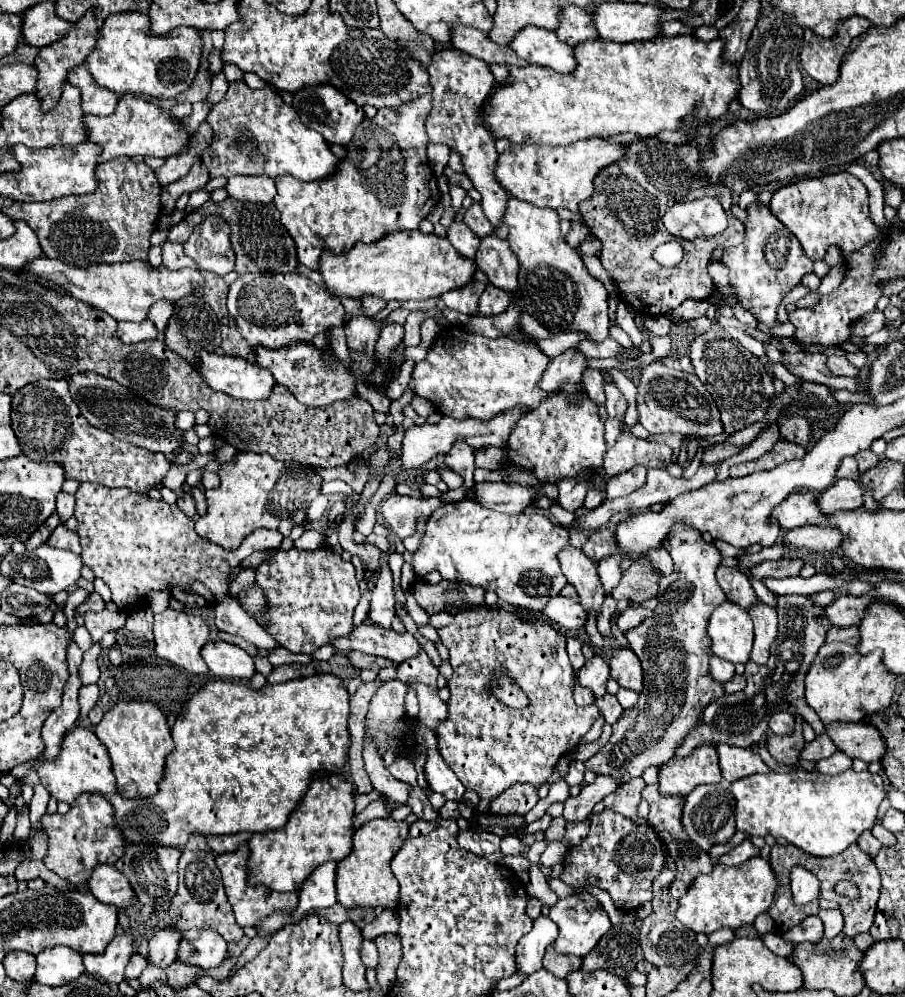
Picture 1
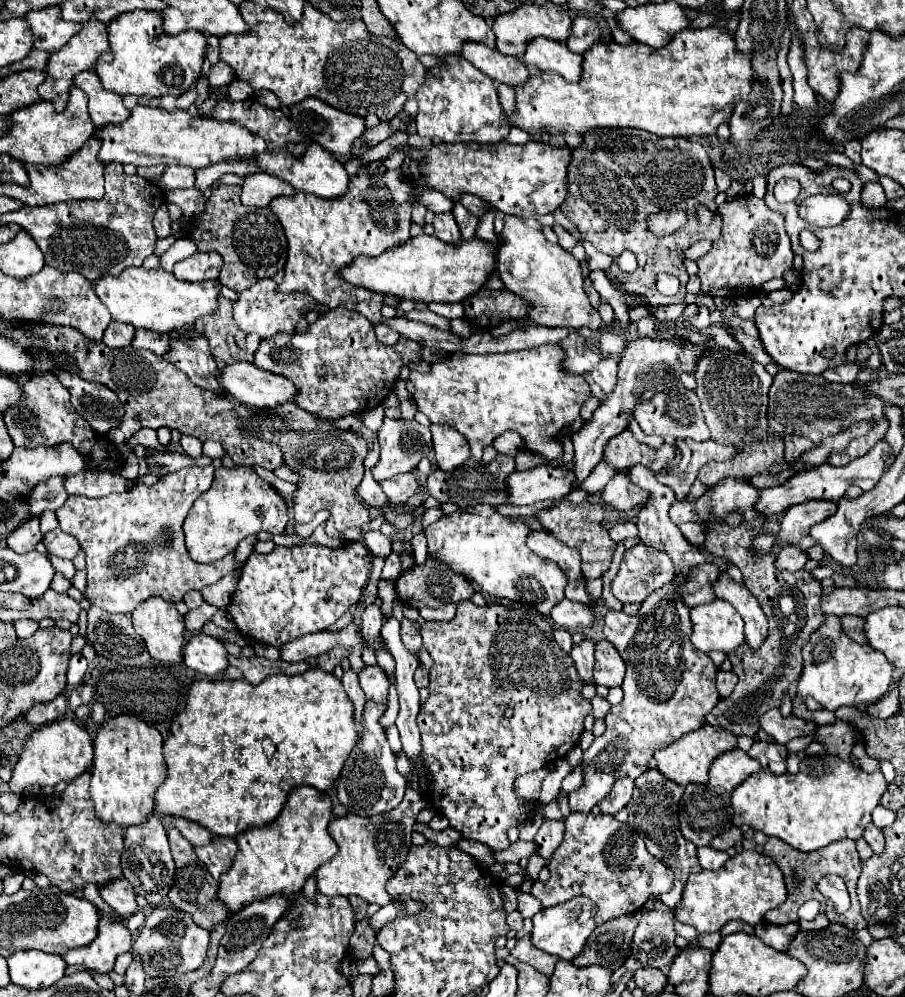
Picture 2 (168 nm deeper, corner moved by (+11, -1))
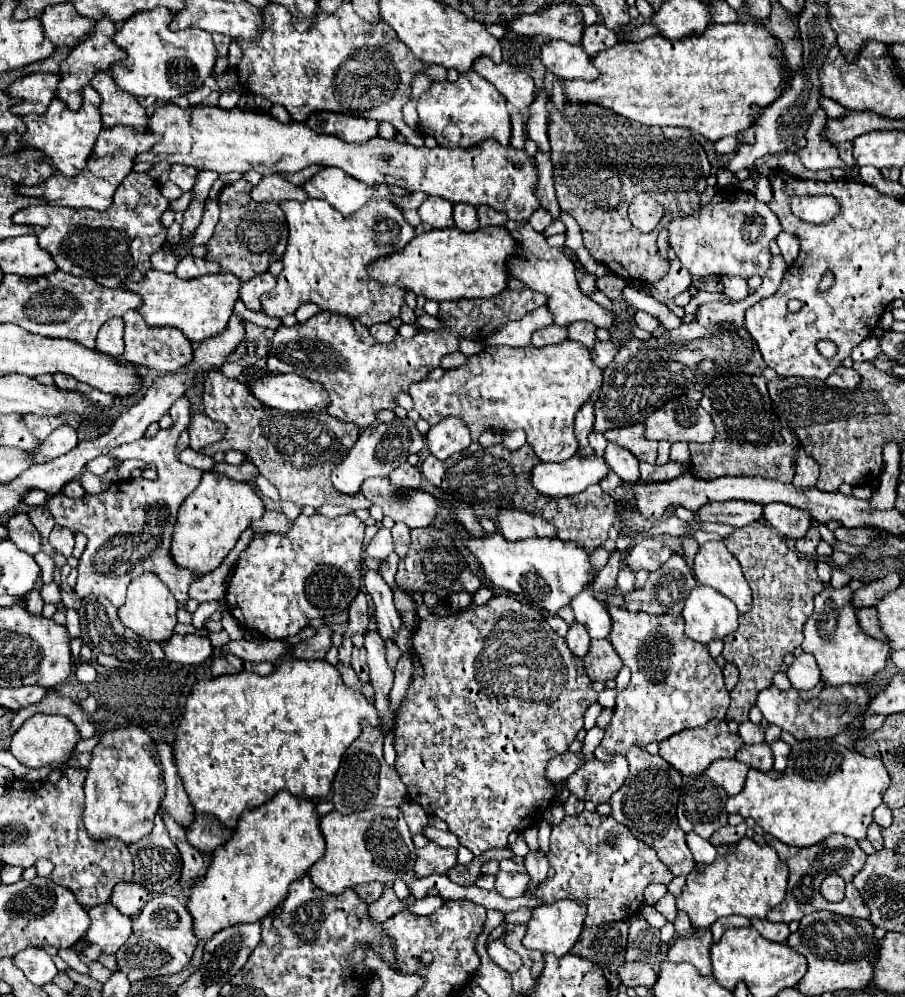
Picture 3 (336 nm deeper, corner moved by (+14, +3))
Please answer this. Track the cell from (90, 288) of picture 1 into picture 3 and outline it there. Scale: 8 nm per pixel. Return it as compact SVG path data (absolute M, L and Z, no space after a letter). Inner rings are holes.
M134 269L123 286L127 292L143 298L137 312L145 318L147 326L171 326L181 330L191 342L201 342L221 332L233 314L233 304L239 296L241 282L233 274L209 274L193 280L181 280L175 274L147 270L141 274Z

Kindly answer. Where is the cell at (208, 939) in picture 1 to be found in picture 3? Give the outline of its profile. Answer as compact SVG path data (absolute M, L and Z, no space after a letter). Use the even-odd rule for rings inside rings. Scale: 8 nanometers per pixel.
M157 896L145 904L141 914L133 922L133 934L125 946L117 952L117 962L125 974L129 974L129 980L141 980L141 978L153 978L153 976L165 976L165 974L177 974L191 966L191 958L195 952L195 946L199 944L199 938L193 932L193 916L189 914L185 902L177 896Z

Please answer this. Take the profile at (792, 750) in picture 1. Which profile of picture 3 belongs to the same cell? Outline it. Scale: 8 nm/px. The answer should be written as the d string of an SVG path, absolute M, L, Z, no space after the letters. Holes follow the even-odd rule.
M767 742L763 744L743 744L741 750L737 750L737 756L735 756L739 762L749 762L751 768L757 768L757 770L771 770L773 768L773 752L771 752L771 746Z

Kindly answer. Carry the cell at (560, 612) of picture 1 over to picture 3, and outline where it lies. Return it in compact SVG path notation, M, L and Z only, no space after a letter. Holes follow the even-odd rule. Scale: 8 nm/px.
M589 590L577 594L569 606L573 608L575 620L587 628L591 638L607 638L609 622L611 622L609 612L599 600L593 598Z

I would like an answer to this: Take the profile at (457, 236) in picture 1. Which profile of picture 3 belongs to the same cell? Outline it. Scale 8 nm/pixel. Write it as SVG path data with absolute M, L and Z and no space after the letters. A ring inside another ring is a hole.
M429 196L421 208L419 208L419 216L423 222L431 224L433 228L451 228L453 224L453 204L445 202L443 198L433 198Z

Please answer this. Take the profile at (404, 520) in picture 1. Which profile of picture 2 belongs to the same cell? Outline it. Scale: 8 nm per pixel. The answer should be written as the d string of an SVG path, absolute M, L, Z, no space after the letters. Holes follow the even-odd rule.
M404 472L404 474L398 474L392 480L382 482L382 488L386 490L386 496L388 496L390 502L406 504L416 494L418 480L416 480L416 476L412 472Z

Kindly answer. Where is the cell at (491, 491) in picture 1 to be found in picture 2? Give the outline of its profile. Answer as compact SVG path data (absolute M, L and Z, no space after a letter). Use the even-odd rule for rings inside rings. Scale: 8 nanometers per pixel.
M540 464L524 472L514 472L508 478L508 500L514 506L526 506L542 500L562 500L576 488L572 482L576 482L572 470Z

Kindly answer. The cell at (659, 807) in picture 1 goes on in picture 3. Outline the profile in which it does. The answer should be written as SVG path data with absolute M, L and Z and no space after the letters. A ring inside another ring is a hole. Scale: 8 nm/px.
M633 748L627 760L629 760L629 776L621 786L621 790L613 794L613 800L609 800L613 808L613 818L623 826L627 826L647 846L651 846L657 852L659 860L673 872L673 880L667 884L667 888L669 894L675 896L681 892L687 874L695 866L695 860L685 842L685 832L677 826L675 814L681 790L681 774L673 770L661 756L651 756L647 750Z

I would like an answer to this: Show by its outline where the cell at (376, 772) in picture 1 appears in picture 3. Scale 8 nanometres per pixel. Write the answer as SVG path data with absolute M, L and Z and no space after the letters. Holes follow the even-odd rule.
M343 638L343 644L339 648L339 662L345 668L351 668L351 650L353 650L353 642L349 638Z

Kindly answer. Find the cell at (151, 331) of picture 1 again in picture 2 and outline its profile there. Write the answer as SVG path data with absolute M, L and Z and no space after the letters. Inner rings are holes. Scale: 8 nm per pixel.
M110 322L110 326L104 332L102 342L108 348L126 348L126 346L130 346L132 338L134 338L134 328L132 326L124 326L120 322Z

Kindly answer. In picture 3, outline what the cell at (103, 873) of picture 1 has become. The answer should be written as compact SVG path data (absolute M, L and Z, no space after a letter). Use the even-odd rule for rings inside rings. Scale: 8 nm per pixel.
M121 882L113 888L111 904L125 916L137 916L147 902L147 892L139 884Z

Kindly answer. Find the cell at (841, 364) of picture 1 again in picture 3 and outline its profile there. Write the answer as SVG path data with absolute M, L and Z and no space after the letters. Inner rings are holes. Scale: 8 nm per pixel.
M839 366L829 378L827 384L833 388L855 388L859 384L859 374L853 368Z

